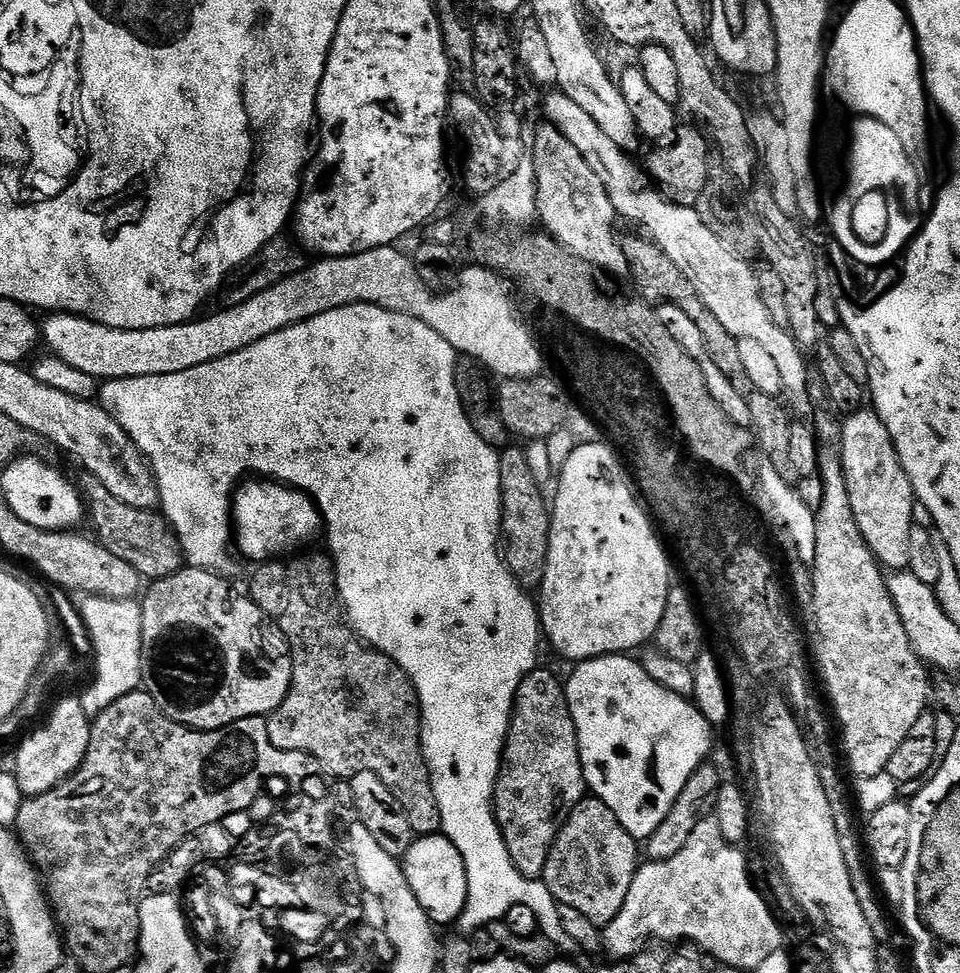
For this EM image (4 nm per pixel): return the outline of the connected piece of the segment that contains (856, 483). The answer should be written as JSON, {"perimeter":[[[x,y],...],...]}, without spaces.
{"perimeter":[[[861,410],[843,417],[840,424],[840,461],[846,474],[846,490],[850,494],[850,510],[854,510],[854,518],[866,546],[876,557],[876,563],[888,570],[904,570],[910,562],[910,530],[914,506],[918,503],[914,490],[910,486],[910,478],[906,478],[906,470],[902,470],[902,462],[896,453],[894,442],[890,438],[890,430],[882,422],[882,418],[874,410]]]}

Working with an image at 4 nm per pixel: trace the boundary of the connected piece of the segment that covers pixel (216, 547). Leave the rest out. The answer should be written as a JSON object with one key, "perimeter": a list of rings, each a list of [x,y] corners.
{"perimeter":[[[351,304],[278,330],[278,334],[270,334],[265,340],[254,342],[254,346],[246,346],[246,350],[227,360],[206,362],[202,366],[194,366],[194,370],[182,370],[169,376],[143,376],[101,383],[98,403],[116,419],[122,430],[126,430],[156,475],[156,485],[160,491],[159,511],[176,532],[183,559],[191,567],[217,574],[229,574],[235,570],[235,562],[228,557],[228,547],[231,549],[234,544],[232,502],[238,485],[245,478],[267,478],[277,484],[286,484],[289,488],[305,492],[316,503],[326,536],[328,532],[327,551],[336,569],[336,594],[347,623],[365,644],[389,656],[408,675],[416,691],[420,705],[420,749],[424,752],[424,764],[432,780],[434,798],[438,798],[440,827],[466,866],[468,897],[458,928],[464,932],[476,932],[479,928],[481,931],[490,924],[503,921],[510,906],[530,906],[530,910],[534,910],[534,918],[538,918],[539,935],[545,936],[553,949],[571,949],[573,942],[566,930],[562,930],[562,918],[558,918],[560,905],[539,879],[524,876],[516,869],[506,850],[492,807],[500,759],[504,757],[504,743],[508,737],[508,724],[512,720],[512,704],[516,700],[518,686],[538,667],[536,659],[540,656],[542,629],[537,601],[528,597],[531,595],[512,577],[512,572],[502,559],[500,547],[504,511],[500,452],[482,442],[474,426],[470,426],[470,418],[464,413],[462,402],[456,394],[457,367],[456,349],[446,342],[446,338],[442,338],[442,334],[430,330],[426,322],[418,322],[418,318],[410,318],[406,314],[382,310],[373,304]]]}

